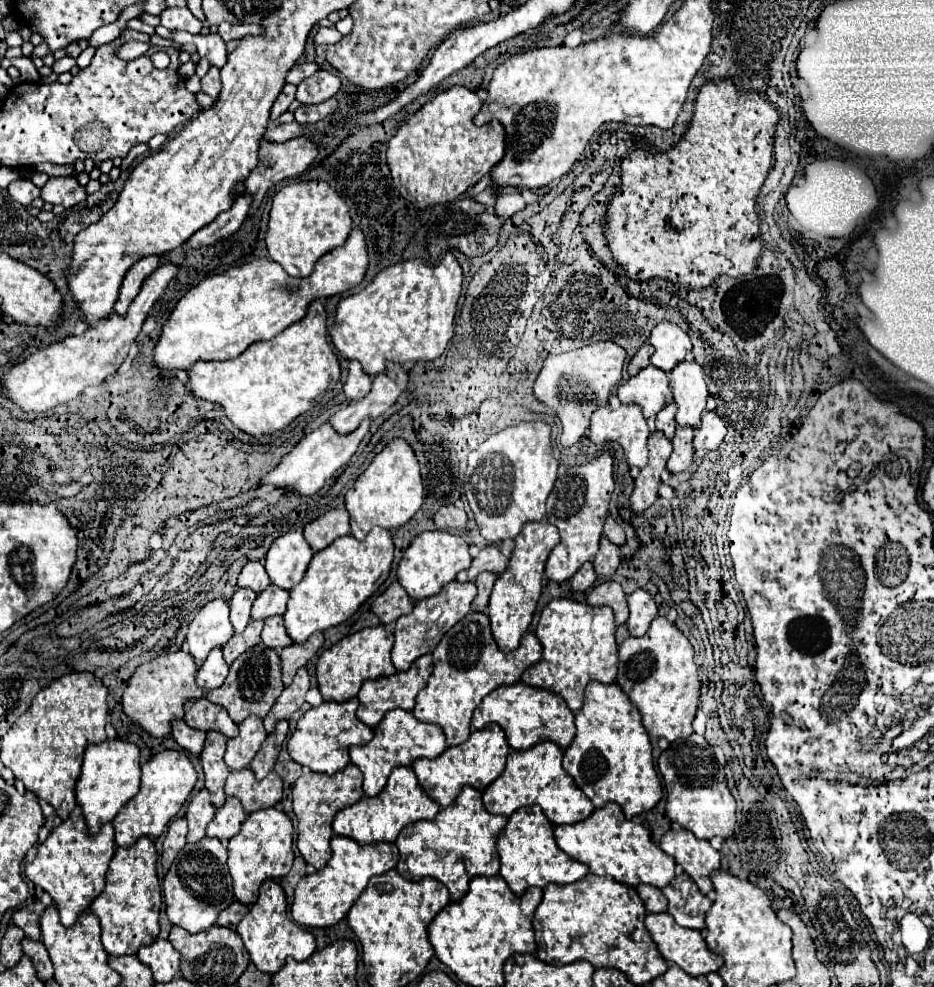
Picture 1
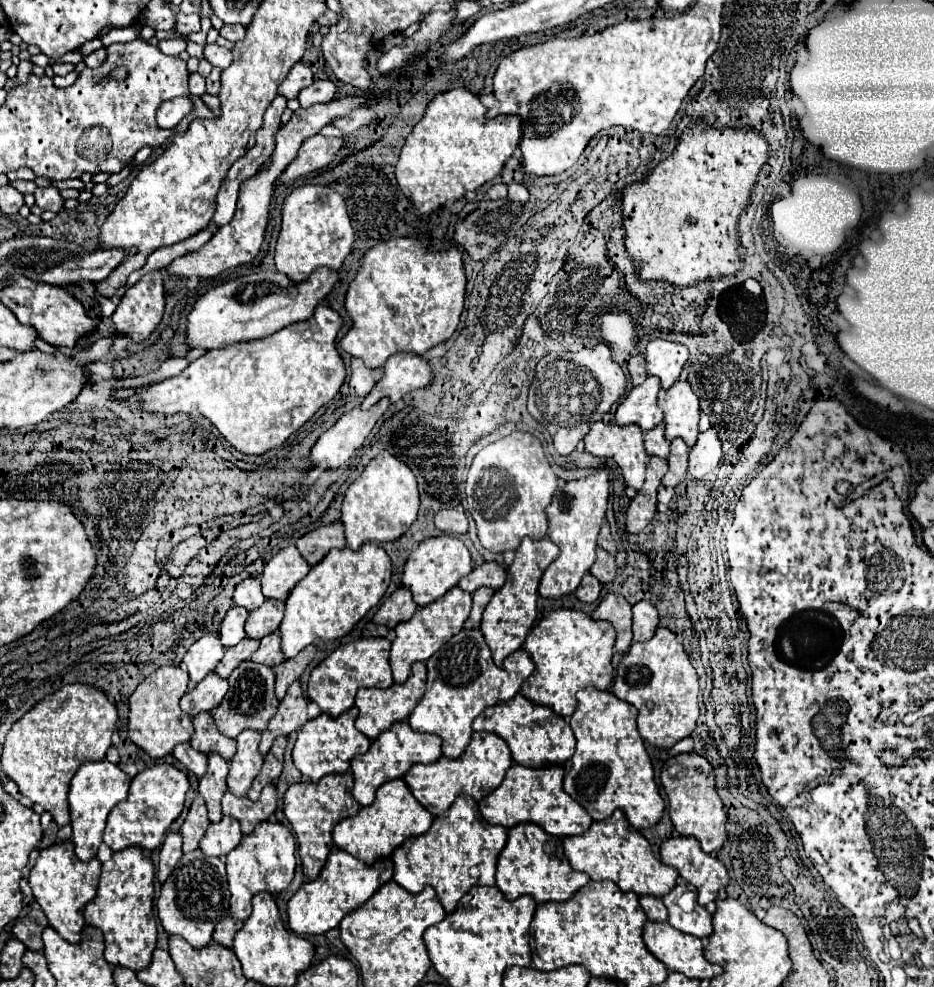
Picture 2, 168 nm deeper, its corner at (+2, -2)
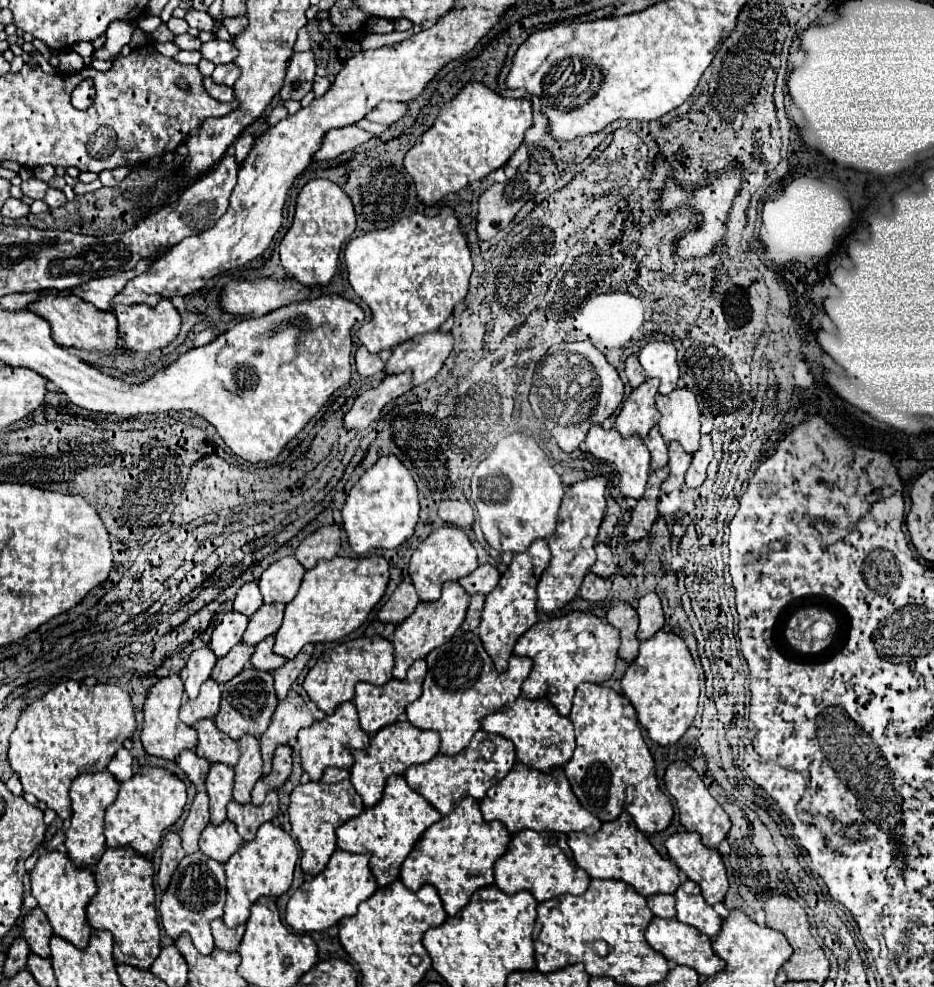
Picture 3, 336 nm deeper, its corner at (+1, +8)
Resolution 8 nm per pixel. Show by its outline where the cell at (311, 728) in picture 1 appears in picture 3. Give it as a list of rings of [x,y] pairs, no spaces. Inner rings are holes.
[[[347,701],[347,703],[339,705],[333,715],[327,715],[325,719],[315,721],[313,725],[301,729],[297,735],[297,743],[301,747],[301,765],[303,765],[305,773],[309,773],[311,781],[319,781],[327,767],[351,769],[353,751],[367,749],[369,735],[365,731],[361,731],[361,727],[359,727],[359,717],[357,717],[353,701]]]

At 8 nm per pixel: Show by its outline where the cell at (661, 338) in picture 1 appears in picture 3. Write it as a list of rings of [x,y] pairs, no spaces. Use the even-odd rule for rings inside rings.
[[[649,341],[639,351],[639,363],[645,369],[647,377],[659,377],[659,393],[667,395],[679,381],[677,349],[671,341]]]

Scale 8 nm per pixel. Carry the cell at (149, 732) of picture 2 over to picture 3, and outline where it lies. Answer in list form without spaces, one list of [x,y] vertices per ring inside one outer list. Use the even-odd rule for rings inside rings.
[[[169,675],[159,679],[147,693],[143,705],[143,729],[141,729],[141,743],[149,755],[175,759],[183,749],[195,749],[197,735],[193,727],[185,727],[179,719],[179,707],[183,703],[183,679],[181,675]]]

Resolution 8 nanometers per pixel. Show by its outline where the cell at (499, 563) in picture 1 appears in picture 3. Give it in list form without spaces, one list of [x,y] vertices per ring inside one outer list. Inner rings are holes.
[[[485,563],[485,565],[479,565],[473,573],[465,575],[465,579],[459,579],[459,583],[469,595],[473,595],[473,593],[485,593],[487,595],[497,587],[499,579],[501,579],[501,573],[493,565]]]

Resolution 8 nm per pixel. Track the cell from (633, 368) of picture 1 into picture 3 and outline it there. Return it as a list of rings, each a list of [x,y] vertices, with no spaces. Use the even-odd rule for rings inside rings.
[[[629,355],[627,357],[627,361],[625,361],[625,373],[627,373],[627,379],[629,379],[631,387],[637,387],[637,385],[641,385],[647,379],[643,367],[639,365],[637,355]]]

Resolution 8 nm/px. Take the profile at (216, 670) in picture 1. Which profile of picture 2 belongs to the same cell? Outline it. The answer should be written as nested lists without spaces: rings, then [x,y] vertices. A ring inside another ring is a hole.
[[[210,673],[204,681],[200,681],[200,685],[196,685],[190,693],[186,693],[180,699],[180,709],[190,717],[196,717],[198,713],[204,711],[210,713],[212,709],[216,709],[216,705],[220,705],[226,691],[228,691],[228,681],[220,681],[216,673]]]

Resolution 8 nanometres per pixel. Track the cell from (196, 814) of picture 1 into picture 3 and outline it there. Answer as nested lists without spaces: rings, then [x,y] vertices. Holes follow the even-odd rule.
[[[199,789],[181,829],[185,853],[193,853],[199,849],[199,835],[207,825],[209,825],[209,797],[205,789]]]

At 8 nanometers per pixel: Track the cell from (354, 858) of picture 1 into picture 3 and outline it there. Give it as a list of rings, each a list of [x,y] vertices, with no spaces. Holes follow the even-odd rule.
[[[335,849],[327,867],[319,875],[315,875],[311,881],[305,881],[291,895],[291,899],[287,903],[285,921],[297,933],[323,931],[323,929],[335,925],[339,919],[353,915],[357,911],[359,903],[369,899],[375,891],[377,891],[377,881],[373,879],[373,873],[369,867],[369,855],[347,853],[341,849]]]

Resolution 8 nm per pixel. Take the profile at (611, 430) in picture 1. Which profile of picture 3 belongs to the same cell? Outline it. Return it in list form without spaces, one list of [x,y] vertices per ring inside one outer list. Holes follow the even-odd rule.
[[[591,425],[589,433],[587,433],[587,439],[585,439],[585,445],[587,445],[587,451],[597,457],[597,459],[603,459],[603,461],[609,461],[617,467],[619,475],[621,475],[621,493],[625,497],[633,497],[633,499],[639,499],[645,491],[645,483],[647,483],[647,477],[651,473],[651,457],[649,457],[649,449],[645,447],[645,443],[641,441],[639,435],[633,435],[633,437],[623,437],[619,435],[617,429],[603,429],[601,425]]]

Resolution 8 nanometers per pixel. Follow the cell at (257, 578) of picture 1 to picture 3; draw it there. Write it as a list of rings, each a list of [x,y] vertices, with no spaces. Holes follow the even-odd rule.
[[[247,581],[239,591],[237,591],[237,597],[233,601],[233,609],[243,613],[243,615],[253,615],[259,607],[263,605],[263,599],[261,599],[261,591],[257,587],[255,581]]]

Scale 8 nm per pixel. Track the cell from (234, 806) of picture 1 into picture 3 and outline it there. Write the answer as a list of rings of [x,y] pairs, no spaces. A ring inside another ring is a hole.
[[[225,819],[221,825],[209,823],[205,827],[205,831],[201,833],[201,839],[199,839],[199,849],[207,857],[225,863],[241,847],[241,843],[243,843],[243,839],[241,839],[241,835],[237,835],[237,827],[233,827],[233,823],[229,823],[229,819]]]

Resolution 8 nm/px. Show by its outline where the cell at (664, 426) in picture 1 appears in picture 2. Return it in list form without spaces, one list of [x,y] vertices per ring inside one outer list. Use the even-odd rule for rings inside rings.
[[[660,423],[660,425],[656,425],[656,429],[644,433],[644,441],[646,441],[646,453],[648,455],[668,459],[670,443],[664,437],[664,423]]]

